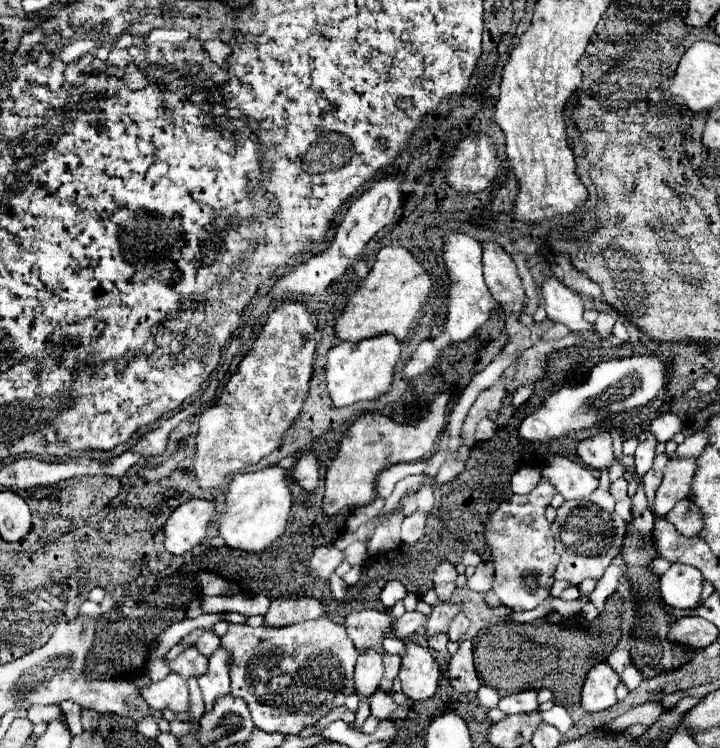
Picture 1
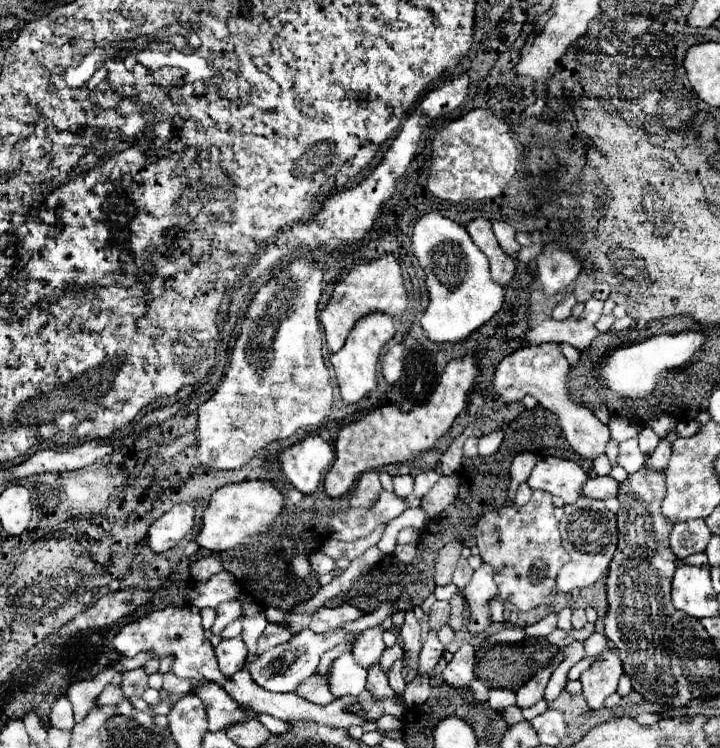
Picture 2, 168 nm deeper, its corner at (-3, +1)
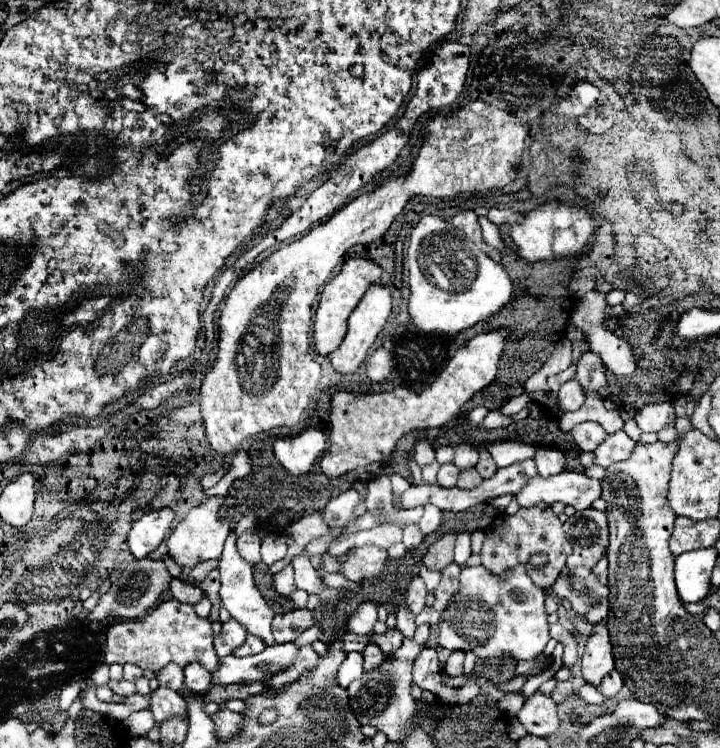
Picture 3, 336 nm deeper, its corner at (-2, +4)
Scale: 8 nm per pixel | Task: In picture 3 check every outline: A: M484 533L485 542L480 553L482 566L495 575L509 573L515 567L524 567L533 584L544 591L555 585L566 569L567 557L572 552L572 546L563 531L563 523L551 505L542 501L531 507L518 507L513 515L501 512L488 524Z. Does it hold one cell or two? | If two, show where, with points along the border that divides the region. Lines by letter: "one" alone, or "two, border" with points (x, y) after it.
A: one

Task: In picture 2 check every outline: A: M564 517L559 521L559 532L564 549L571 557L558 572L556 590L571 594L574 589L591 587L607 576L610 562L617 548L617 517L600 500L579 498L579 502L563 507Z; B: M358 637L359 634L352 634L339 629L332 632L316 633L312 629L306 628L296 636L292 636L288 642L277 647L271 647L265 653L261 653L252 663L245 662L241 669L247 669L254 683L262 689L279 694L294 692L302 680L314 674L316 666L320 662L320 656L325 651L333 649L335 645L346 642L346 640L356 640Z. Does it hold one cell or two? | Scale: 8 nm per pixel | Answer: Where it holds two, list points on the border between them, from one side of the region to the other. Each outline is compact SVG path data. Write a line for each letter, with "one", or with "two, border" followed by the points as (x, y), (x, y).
A: one
B: one

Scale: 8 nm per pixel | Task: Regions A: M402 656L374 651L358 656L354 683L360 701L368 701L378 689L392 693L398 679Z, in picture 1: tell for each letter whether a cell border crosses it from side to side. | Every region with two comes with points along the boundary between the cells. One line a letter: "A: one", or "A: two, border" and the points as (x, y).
A: two, border (384, 655), (381, 660), (383, 672), (379, 683), (380, 688)

